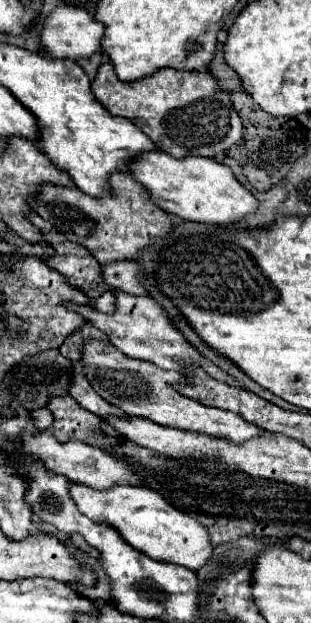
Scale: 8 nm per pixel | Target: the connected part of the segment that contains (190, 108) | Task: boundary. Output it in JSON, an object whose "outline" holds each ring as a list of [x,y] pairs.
{"outline":[[[106,61],[92,81],[92,93],[112,115],[128,117],[156,141],[160,151],[178,159],[214,157],[244,139],[244,125],[232,105],[230,93],[220,89],[218,79],[210,71],[178,71],[166,67],[150,77],[124,83],[116,77],[114,65]]]}

